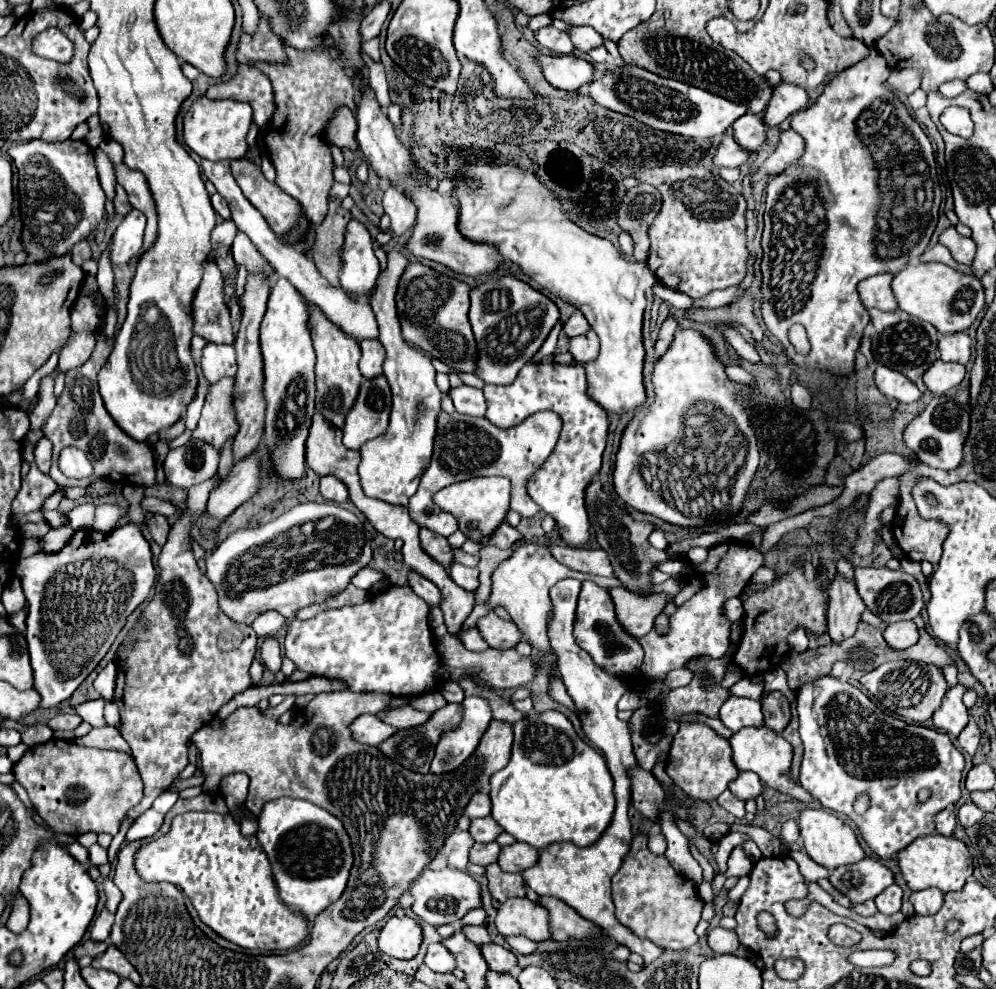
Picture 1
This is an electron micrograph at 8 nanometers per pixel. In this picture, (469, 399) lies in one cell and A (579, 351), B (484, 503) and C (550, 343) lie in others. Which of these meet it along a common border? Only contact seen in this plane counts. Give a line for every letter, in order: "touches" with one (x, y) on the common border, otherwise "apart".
A: apart
B: apart
C: apart

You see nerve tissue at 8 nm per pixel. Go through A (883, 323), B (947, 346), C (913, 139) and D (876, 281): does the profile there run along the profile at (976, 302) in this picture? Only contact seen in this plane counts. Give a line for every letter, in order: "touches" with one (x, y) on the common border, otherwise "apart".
A: touches (920, 319)
B: touches (953, 332)
C: touches (906, 265)
D: touches (893, 291)

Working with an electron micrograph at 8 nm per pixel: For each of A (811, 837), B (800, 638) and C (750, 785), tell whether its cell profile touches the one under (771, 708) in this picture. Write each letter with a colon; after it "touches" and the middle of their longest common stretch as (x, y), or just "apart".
A: apart
B: apart
C: apart

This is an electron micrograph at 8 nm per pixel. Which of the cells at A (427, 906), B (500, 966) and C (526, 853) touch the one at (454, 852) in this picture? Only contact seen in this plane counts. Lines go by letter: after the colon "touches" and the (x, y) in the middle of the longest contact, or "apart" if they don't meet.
A: touches (456, 868)
B: apart
C: apart

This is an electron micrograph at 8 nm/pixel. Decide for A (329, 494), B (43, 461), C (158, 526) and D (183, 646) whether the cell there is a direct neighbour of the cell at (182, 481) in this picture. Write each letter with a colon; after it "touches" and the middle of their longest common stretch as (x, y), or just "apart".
A: apart
B: apart
C: apart
D: touches (202, 482)

